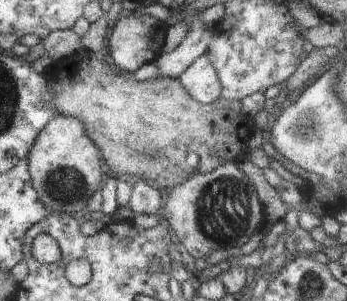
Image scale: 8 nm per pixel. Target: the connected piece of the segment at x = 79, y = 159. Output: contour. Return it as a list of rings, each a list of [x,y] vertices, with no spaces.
[[[57,114],[42,128],[30,153],[28,169],[38,199],[52,213],[78,216],[86,211],[91,196],[100,189],[106,170],[96,144],[76,117]]]

